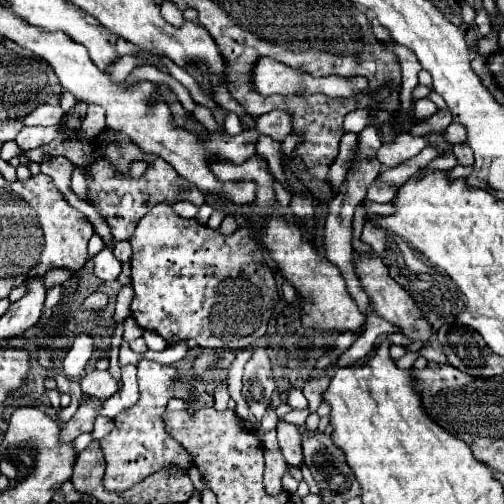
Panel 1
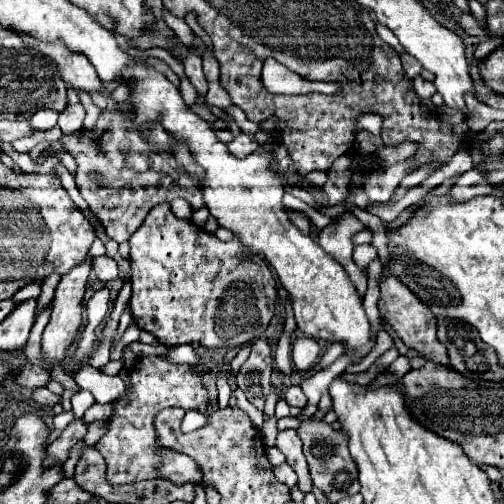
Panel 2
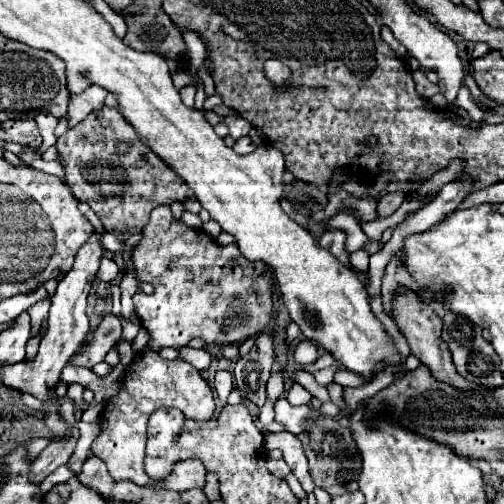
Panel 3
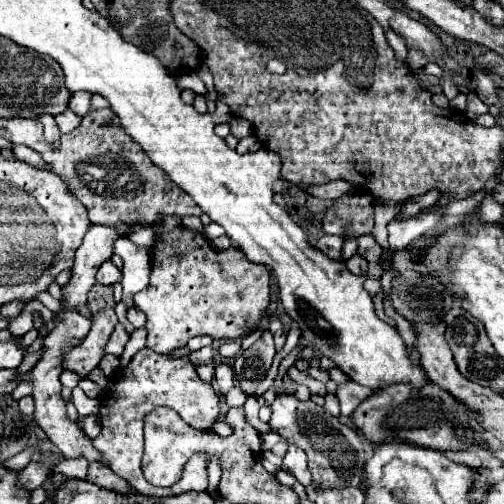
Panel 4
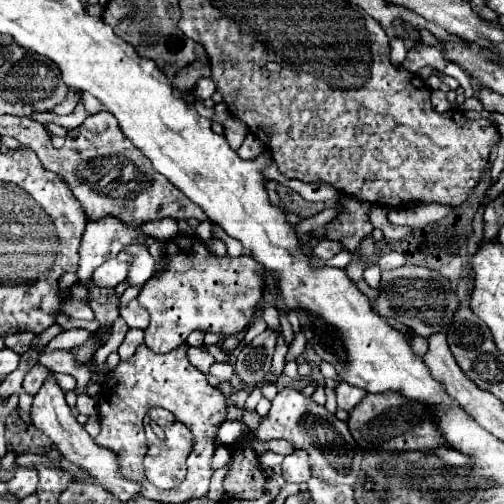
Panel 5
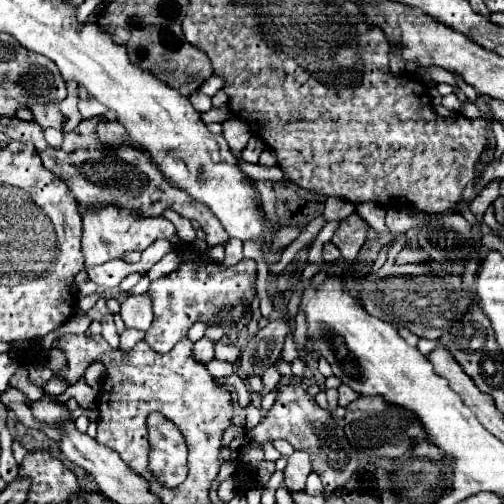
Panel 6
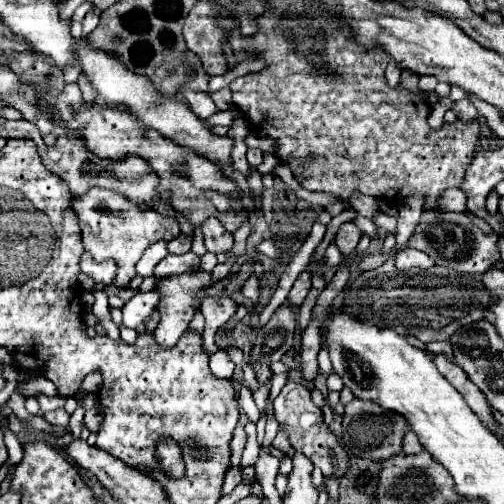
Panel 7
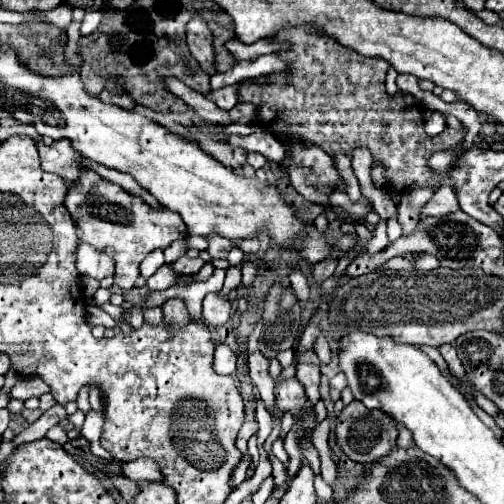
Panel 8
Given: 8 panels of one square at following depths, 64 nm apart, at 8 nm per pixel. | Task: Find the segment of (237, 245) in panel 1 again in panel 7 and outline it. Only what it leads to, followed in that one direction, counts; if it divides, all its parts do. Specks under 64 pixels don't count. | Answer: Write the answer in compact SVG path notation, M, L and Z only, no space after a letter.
M244 262L240 272L236 274L228 274L226 278L214 282L210 272L202 272L202 270L194 270L194 272L184 272L178 276L168 276L162 278L158 282L158 286L154 288L154 292L160 294L160 302L156 306L156 310L160 312L160 322L156 326L156 330L152 332L154 340L162 346L162 348L172 348L172 344L178 342L178 338L188 330L188 324L192 322L194 314L200 310L200 302L206 296L234 296L242 292L244 282L248 280L248 276L252 274L252 262Z

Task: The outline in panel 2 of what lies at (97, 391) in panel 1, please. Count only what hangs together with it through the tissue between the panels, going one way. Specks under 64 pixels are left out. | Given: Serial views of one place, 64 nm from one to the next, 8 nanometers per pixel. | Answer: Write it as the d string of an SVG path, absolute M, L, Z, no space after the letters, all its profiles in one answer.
M92 366L78 368L74 380L82 390L92 392L92 396L100 404L112 402L124 394L124 382L120 380L120 376L108 376L102 370L96 370Z

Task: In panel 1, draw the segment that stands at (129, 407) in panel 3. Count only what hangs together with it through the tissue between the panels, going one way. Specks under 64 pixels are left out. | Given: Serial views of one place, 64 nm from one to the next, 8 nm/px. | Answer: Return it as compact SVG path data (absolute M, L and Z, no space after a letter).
M142 360L138 364L138 384L140 384L140 400L114 418L114 430L100 440L104 458L106 458L106 474L104 488L108 492L124 492L136 484L140 484L146 476L166 468L170 464L180 464L180 468L188 468L190 455L166 431L162 414L170 398L190 400L190 390L176 382L174 368L162 366L158 362Z

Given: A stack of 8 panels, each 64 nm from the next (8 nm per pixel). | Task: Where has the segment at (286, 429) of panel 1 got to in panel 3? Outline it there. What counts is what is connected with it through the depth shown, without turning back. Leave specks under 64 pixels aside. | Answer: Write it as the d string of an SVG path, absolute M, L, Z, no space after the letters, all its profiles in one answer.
M276 432L266 436L266 448L278 448L284 454L284 460L288 462L288 466L292 468L294 476L300 480L302 488L310 494L314 490L314 482L312 476L308 472L308 460L304 456L304 448L300 444L300 440L296 436L292 436L292 432Z

